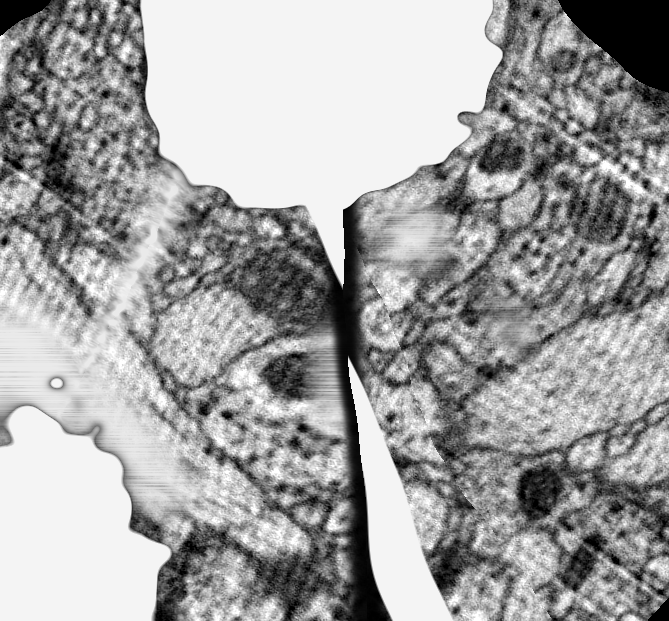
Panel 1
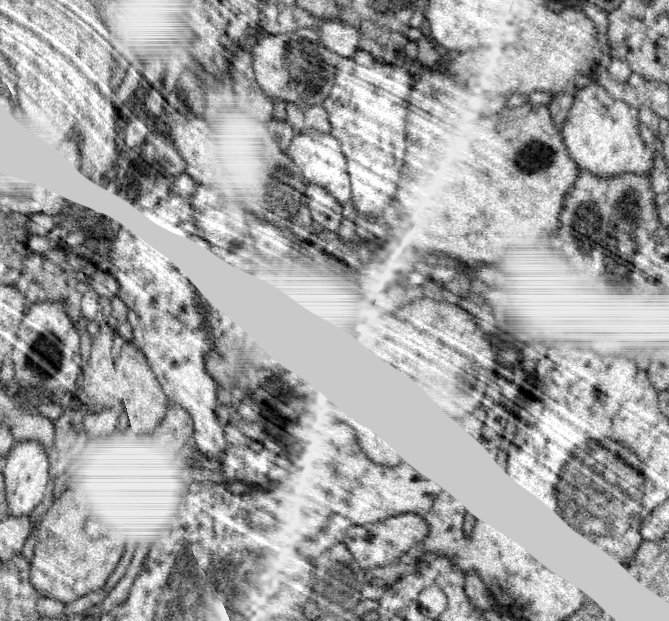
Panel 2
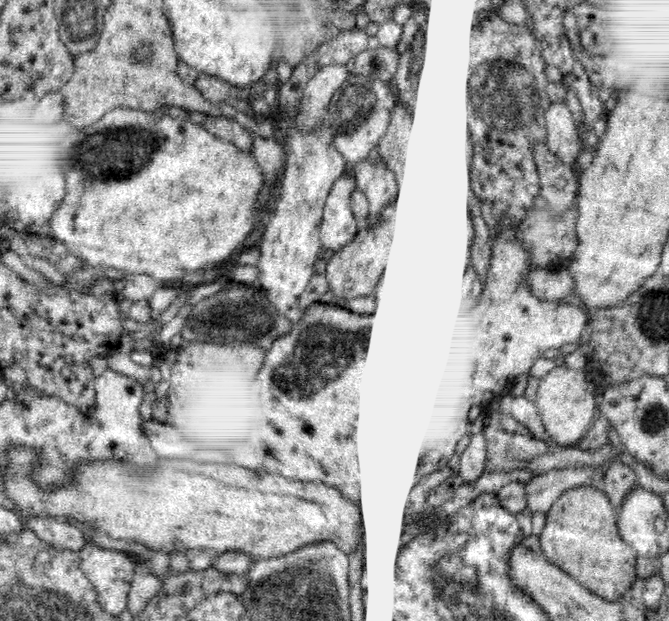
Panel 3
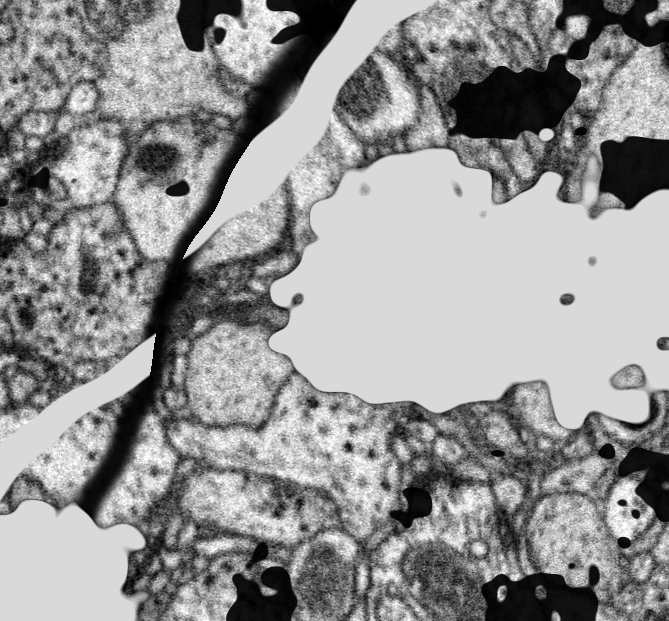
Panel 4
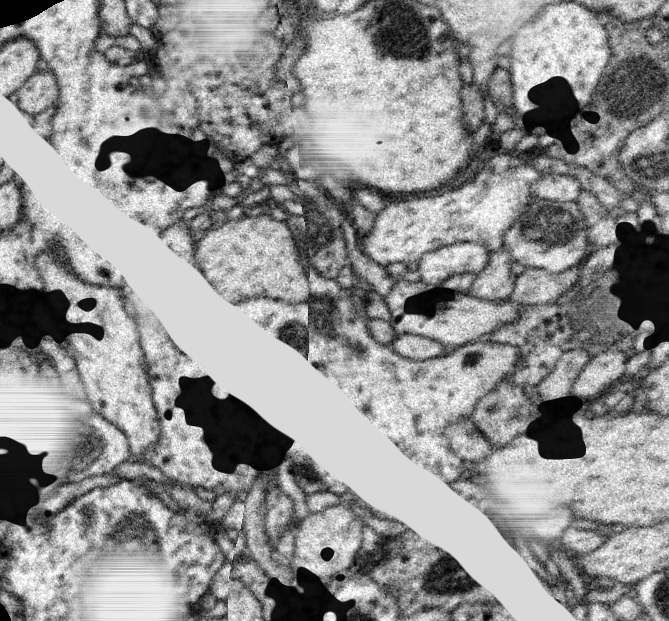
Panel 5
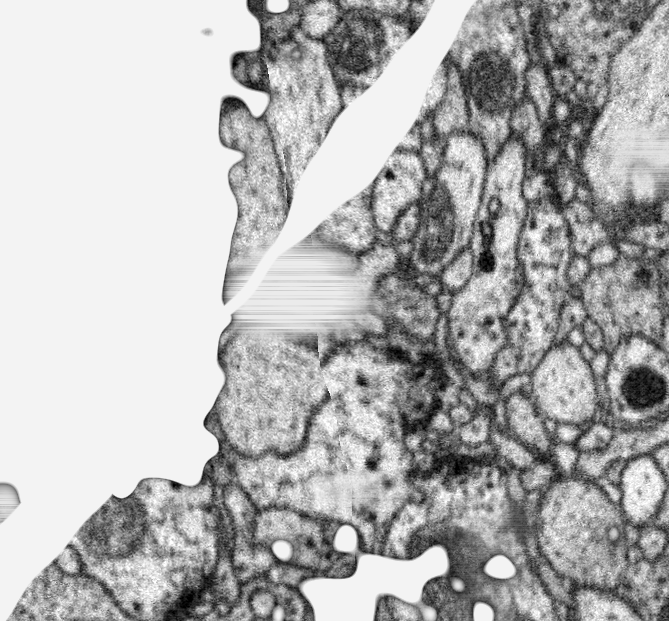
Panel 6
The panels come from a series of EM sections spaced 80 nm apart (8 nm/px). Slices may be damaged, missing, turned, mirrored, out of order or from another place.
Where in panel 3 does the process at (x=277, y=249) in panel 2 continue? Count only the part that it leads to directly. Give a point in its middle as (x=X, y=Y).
(x=468, y=292)

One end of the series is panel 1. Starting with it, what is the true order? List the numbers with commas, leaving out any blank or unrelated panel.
1, 3, 5, 4, 6, 2

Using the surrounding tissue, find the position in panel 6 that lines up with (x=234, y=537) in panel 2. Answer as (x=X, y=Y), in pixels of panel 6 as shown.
(x=454, y=507)

